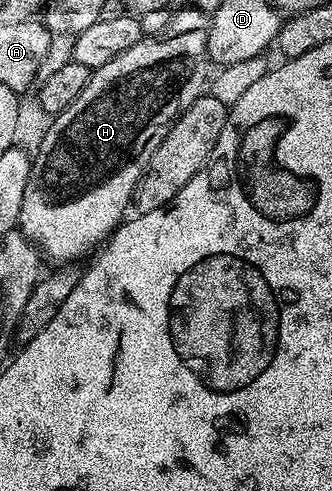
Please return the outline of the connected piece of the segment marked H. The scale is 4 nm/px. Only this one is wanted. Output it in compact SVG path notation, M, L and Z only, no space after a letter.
M204 30L181 31L178 35L173 34L169 33L164 37L142 38L140 43L134 45L133 50L127 53L119 53L119 57L112 59L108 67L100 68L99 73L94 74L87 81L83 93L79 93L79 97L75 97L75 101L71 101L71 105L67 105L67 109L63 109L63 113L52 116L50 123L53 124L46 129L45 136L42 137L41 144L37 147L37 156L34 154L31 159L29 180L23 189L23 205L21 206L19 230L31 244L36 245L42 252L45 250L51 258L58 259L58 264L72 264L74 261L77 261L73 259L83 258L92 247L98 246L97 248L100 248L112 236L113 232L121 226L127 215L125 210L130 210L133 201L133 191L137 188L137 182L149 170L149 162L155 153L155 149L159 149L161 138L165 136L169 126L177 120L177 116L186 107L190 107L200 95L206 94L207 76L210 74L209 67L211 68L211 63L205 50L206 32Z

